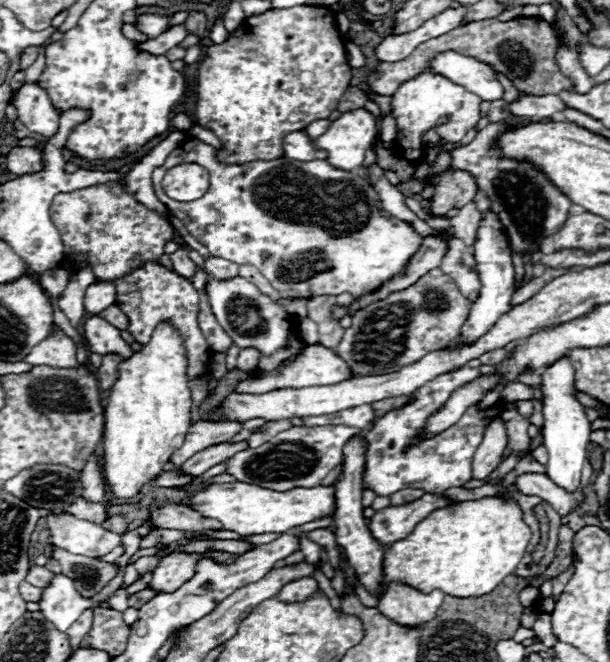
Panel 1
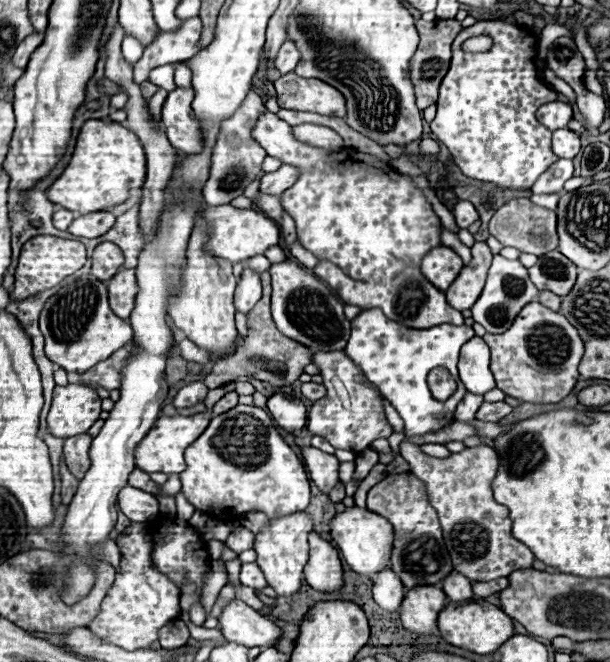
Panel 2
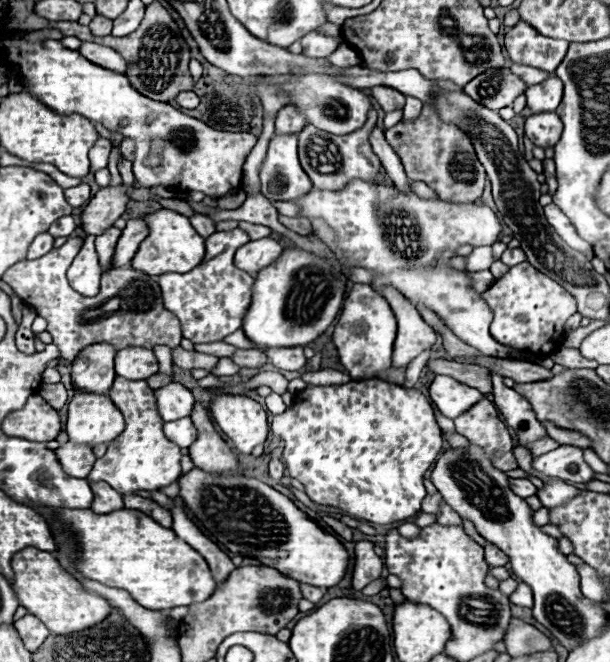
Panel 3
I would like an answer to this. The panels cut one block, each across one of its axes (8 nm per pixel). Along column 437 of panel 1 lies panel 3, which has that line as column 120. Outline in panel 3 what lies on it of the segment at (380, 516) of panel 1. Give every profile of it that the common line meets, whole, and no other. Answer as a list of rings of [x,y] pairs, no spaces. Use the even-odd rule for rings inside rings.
[[[90,482],[90,486],[94,490],[92,510],[96,514],[110,514],[114,510],[122,510],[124,508],[122,494],[112,490],[108,484],[104,484],[104,482]]]

